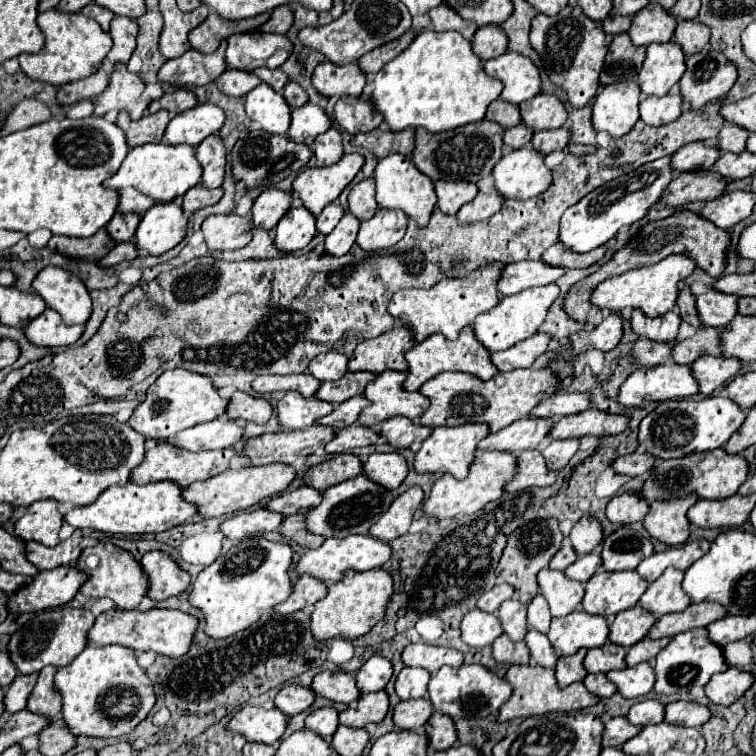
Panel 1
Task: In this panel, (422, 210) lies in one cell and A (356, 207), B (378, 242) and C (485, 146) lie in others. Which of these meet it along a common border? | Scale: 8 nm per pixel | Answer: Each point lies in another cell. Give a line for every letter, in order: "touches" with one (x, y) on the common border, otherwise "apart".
A: touches (375, 192)
B: touches (395, 209)
C: touches (420, 170)

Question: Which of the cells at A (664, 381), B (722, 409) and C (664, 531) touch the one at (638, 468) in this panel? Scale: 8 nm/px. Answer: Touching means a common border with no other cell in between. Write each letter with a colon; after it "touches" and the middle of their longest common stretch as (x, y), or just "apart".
A: apart
B: touches (647, 452)
C: apart

